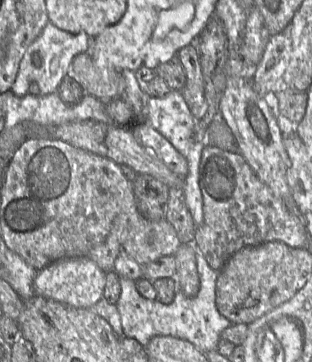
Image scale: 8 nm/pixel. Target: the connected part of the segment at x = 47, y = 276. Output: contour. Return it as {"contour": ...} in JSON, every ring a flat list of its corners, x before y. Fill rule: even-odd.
{"contour":[[85,257,64,258,37,270,33,288,37,295,75,308,91,308,104,298,106,273,93,260]]}

